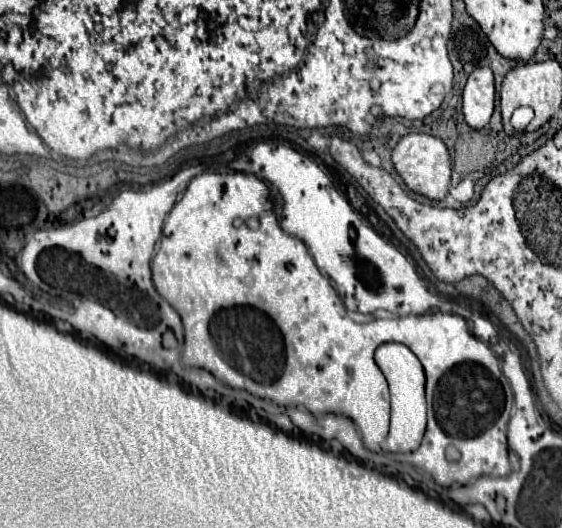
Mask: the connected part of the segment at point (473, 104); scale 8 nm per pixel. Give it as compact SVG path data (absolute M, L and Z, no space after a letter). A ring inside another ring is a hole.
M488 67L474 69L464 85L464 119L472 129L482 129L494 111L494 73Z

